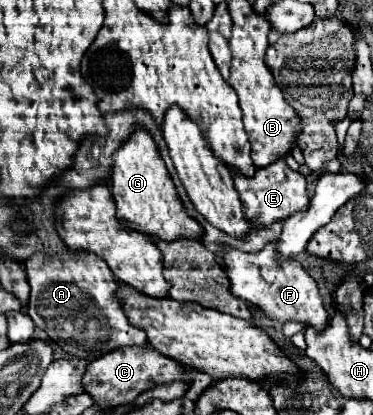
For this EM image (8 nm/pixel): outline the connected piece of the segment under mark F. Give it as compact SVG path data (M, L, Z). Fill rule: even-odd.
M275 242L267 244L257 254L245 254L235 248L223 248L225 250L225 274L231 282L231 292L245 300L251 306L257 306L265 312L267 318L277 322L299 322L305 328L315 328L315 332L321 332L329 324L329 314L323 304L323 298L319 294L317 282L311 278L311 274L295 260L281 260L275 252Z

